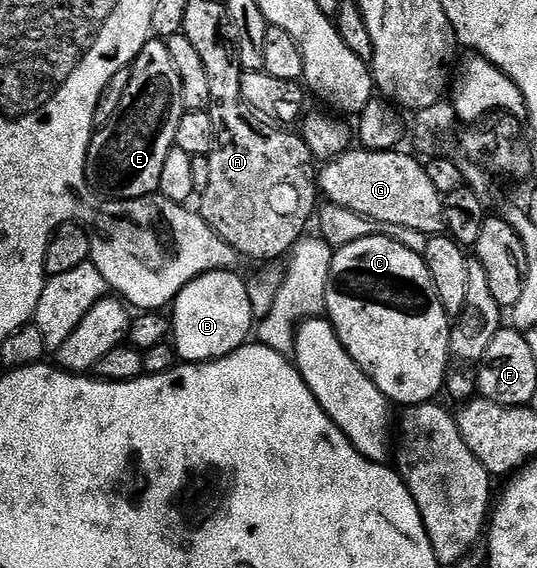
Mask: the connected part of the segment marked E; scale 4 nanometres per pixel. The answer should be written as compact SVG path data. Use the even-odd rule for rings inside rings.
M150 37L129 67L129 88L119 111L109 124L92 133L87 149L87 180L96 191L115 200L134 200L154 195L161 184L165 156L175 147L177 124L184 114L181 76L173 68L173 55L166 41Z

